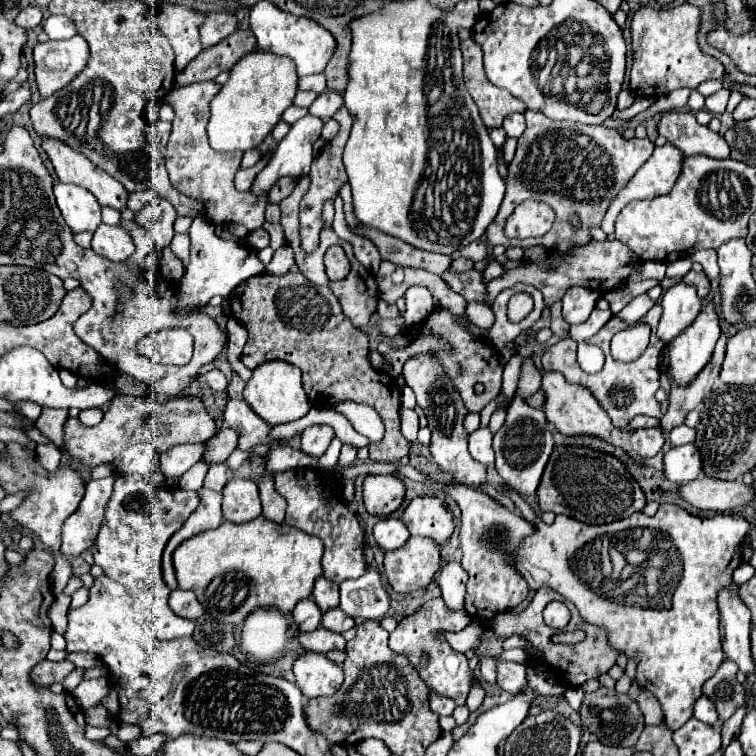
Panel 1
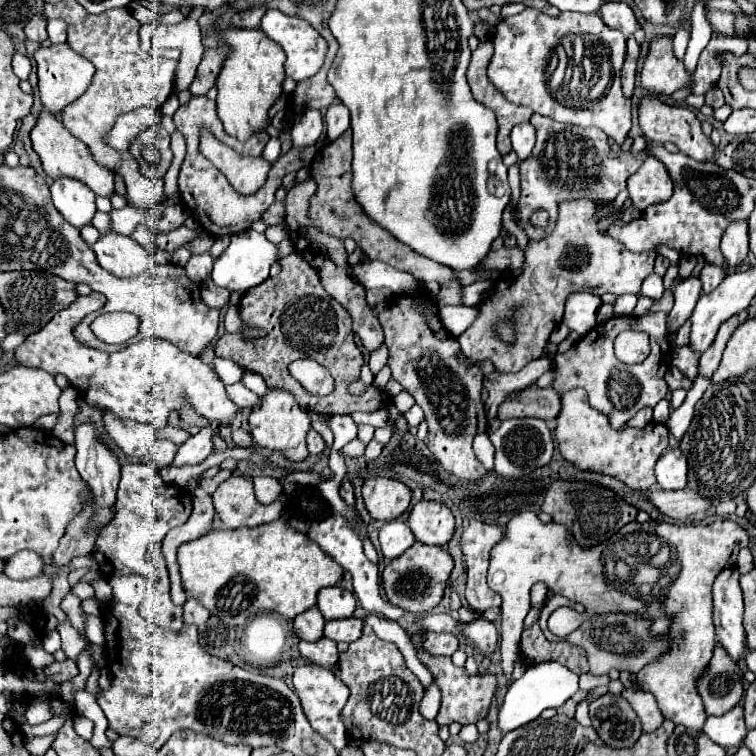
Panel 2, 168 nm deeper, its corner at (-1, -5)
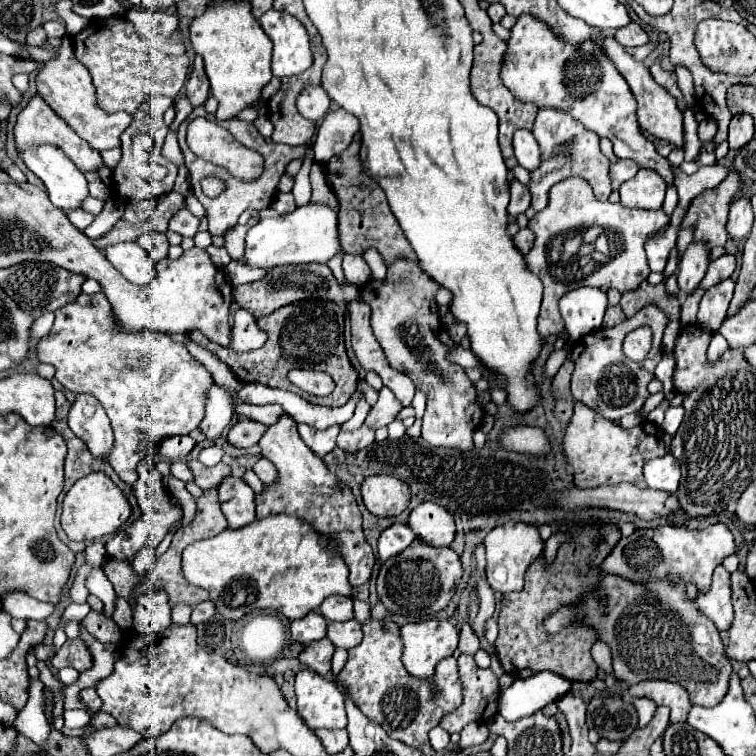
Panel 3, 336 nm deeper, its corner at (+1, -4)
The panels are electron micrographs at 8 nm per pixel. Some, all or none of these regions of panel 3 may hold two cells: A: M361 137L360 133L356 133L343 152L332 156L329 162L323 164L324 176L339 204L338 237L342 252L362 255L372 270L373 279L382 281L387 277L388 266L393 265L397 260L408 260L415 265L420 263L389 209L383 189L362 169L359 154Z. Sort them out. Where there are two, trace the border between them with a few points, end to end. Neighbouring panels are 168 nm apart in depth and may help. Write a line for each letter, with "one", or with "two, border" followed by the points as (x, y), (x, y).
A: two, border (362, 255), (369, 247), (373, 247), (387, 267)

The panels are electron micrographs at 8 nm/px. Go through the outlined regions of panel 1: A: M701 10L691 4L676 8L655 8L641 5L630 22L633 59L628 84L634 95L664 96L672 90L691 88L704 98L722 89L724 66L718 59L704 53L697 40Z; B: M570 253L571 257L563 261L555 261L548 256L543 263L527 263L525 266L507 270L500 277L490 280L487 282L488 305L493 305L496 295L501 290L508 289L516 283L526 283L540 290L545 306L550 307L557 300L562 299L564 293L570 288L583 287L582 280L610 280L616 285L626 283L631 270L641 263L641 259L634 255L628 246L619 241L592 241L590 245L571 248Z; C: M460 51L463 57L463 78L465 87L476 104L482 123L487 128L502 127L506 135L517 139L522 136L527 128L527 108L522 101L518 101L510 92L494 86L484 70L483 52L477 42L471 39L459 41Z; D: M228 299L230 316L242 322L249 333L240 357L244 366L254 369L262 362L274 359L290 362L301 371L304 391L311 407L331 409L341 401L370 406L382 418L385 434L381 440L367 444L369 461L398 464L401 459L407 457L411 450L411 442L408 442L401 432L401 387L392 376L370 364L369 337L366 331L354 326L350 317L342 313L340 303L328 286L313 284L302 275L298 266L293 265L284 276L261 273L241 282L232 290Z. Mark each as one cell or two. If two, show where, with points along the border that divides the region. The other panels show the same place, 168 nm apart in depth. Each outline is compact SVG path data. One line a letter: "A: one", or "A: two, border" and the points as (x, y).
A: two, border (722, 78), (707, 79), (696, 89)
B: one
C: two, border (525, 113), (521, 111), (508, 113), (502, 119), (501, 126)
D: one

